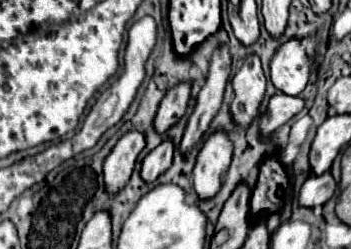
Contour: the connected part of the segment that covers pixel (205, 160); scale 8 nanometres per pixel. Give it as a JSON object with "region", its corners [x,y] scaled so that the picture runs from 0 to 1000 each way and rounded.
{"region":[[[613,530],[578,578],[550,683],[556,771],[567,803],[601,803],[630,755],[630,707],[652,675],[664,578],[641,530]]]}

